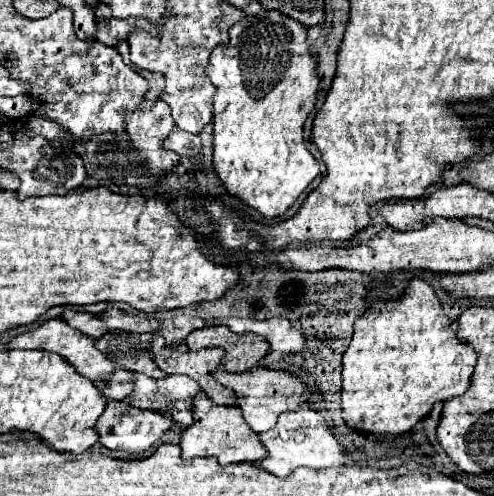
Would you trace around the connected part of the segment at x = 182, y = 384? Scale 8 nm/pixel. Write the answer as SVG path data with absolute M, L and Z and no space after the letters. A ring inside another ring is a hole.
M135 373L135 391L125 403L171 417L173 423L185 427L187 421L191 421L191 405L197 393L201 393L199 385L185 375L151 379L143 373Z

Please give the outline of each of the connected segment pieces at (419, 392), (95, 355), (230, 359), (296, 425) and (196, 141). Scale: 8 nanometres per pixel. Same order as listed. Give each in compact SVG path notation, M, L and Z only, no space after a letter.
M413 279L401 299L397 299L397 301L375 301L371 305L371 309L363 317L359 317L355 321L353 339L351 339L349 347L347 347L347 351L343 353L343 385L341 385L341 411L343 411L341 417L343 417L343 423L347 427L359 431L359 433L373 433L377 439L381 439L381 435L385 435L385 437L399 437L399 435L411 431L421 419L425 419L431 413L431 409L433 409L435 403L447 401L449 397L463 395L467 391L467 387L469 387L469 377L471 377L471 373L475 369L475 363L477 363L477 353L473 351L473 347L461 343L455 337L455 331L451 329L451 321L445 315L441 303L439 303L439 297L431 289L431 285L425 283L423 279Z
M49 319L45 323L41 323L37 329L21 333L17 337L13 337L7 345L7 349L39 349L39 351L51 351L57 353L61 357L65 357L65 361L69 361L79 375L89 377L91 381L109 377L115 369L115 365L93 345L93 339L79 335L79 331L75 331L73 327L69 327L63 319Z
M223 325L203 327L189 333L185 345L191 351L203 347L221 347L225 351L221 365L225 367L225 371L231 373L241 373L255 367L269 353L269 345L263 337L255 333L233 333L229 327Z
M309 407L283 413L275 429L259 433L259 441L267 449L267 457L255 461L255 465L277 477L287 477L297 467L327 469L327 467L343 467L347 463L347 451L343 451L337 437L325 427L325 419L319 413L311 411Z
M175 129L175 133L167 135L165 149L171 149L179 155L195 155L201 149L201 137L191 135L187 131L181 131L181 129Z

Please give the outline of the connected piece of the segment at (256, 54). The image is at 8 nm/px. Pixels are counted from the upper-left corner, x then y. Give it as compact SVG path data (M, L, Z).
M261 11L233 25L231 41L215 47L209 57L207 75L217 89L213 95L213 167L227 193L267 219L283 215L319 175L319 163L303 139L303 123L319 89L315 69L317 63L307 49L307 29L277 11Z

